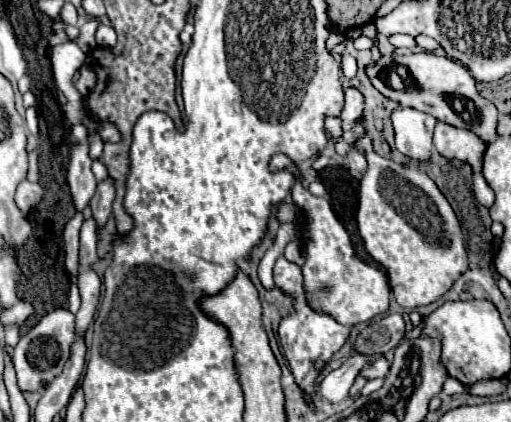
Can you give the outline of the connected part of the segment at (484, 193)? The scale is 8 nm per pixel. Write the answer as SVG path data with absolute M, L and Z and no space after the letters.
M474 172L472 176L474 176L474 194L476 194L478 202L484 204L486 208L490 208L494 204L494 192L492 192L492 188L486 184L486 180L482 178L482 174Z

